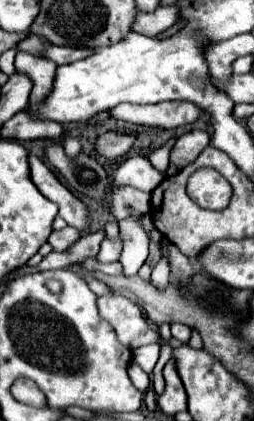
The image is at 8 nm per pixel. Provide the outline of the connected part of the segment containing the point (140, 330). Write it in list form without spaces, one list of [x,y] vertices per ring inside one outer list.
[[[117,293],[99,297],[97,307],[103,319],[107,319],[113,325],[117,339],[129,349],[155,342],[160,346],[169,344],[172,348],[182,345],[180,341],[173,338],[166,341],[157,331],[149,329],[145,319],[141,317],[141,309]]]

